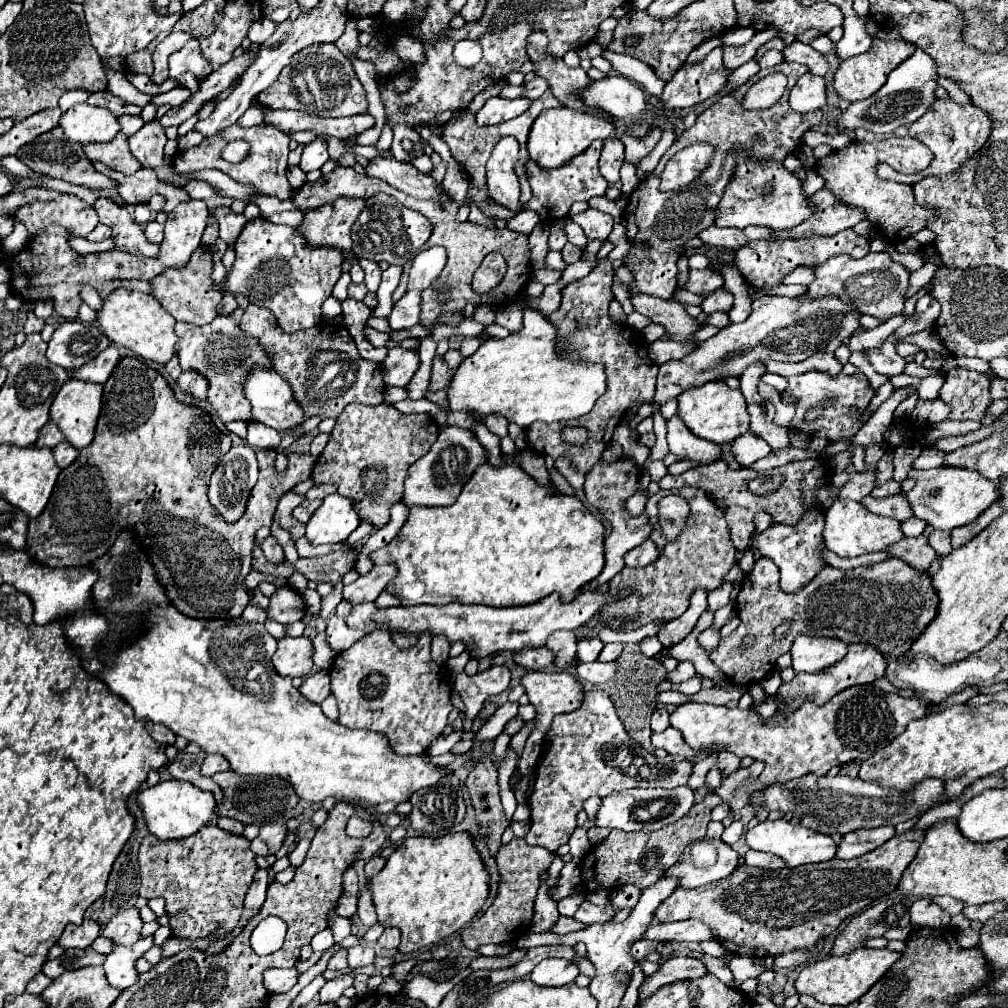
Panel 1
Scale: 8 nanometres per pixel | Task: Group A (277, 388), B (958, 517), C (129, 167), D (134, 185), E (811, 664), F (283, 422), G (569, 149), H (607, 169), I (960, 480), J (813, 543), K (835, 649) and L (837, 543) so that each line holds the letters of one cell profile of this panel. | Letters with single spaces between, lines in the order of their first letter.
A F
B I
C
D
E K
G
H
J
L

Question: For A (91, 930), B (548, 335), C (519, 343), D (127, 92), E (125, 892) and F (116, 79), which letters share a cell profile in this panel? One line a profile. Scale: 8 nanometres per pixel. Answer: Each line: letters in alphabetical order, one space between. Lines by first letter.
A
B C
D F
E

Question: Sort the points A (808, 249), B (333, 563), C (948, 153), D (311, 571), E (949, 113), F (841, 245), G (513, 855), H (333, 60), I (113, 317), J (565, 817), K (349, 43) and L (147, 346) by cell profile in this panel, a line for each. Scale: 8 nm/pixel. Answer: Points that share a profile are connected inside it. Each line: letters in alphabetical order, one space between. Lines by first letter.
A F
B D
C E
G
H
I L
J
K

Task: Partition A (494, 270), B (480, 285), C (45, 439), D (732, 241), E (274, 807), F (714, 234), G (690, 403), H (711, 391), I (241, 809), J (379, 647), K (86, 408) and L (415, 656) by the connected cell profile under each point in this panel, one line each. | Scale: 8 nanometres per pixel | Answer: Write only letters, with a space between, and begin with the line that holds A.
A B
C
D F
E I
G H
J L
K

